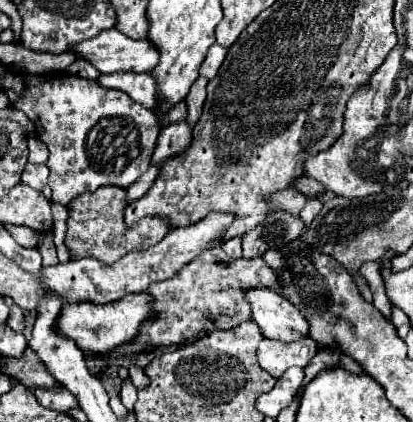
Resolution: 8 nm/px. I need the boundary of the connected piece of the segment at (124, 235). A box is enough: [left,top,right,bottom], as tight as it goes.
[65,187,171,263]

